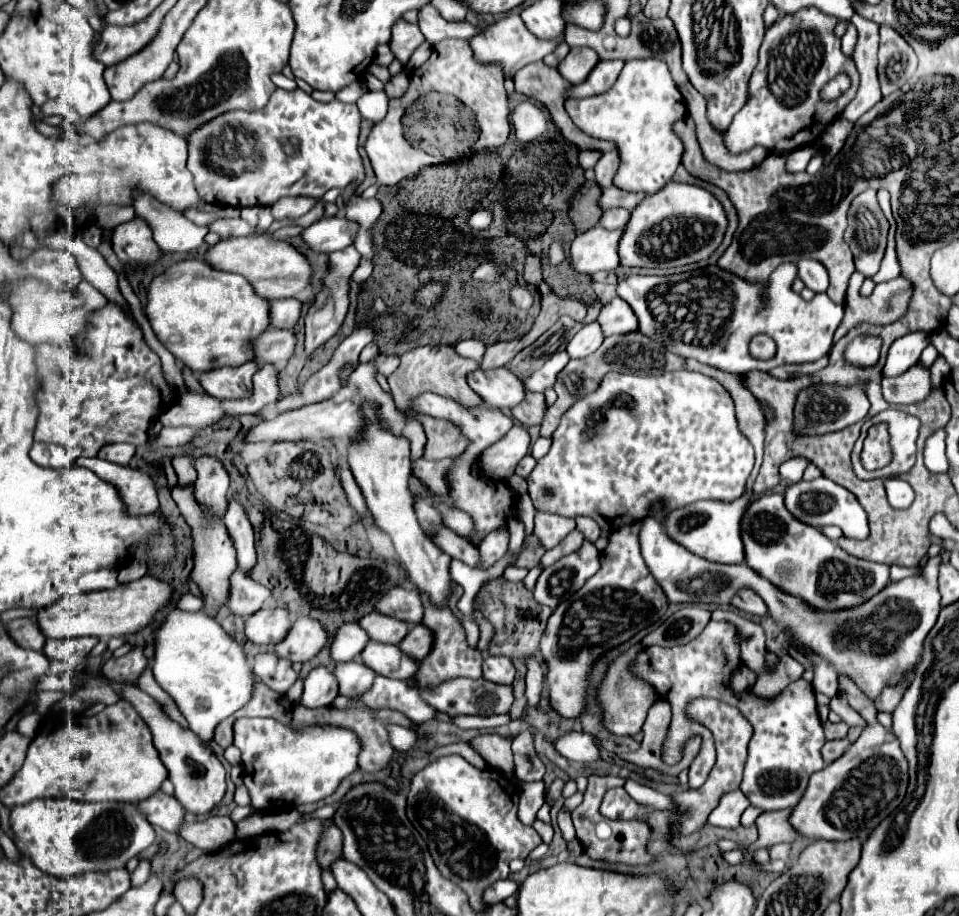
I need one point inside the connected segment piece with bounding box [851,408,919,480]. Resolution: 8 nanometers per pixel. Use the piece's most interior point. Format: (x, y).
(903, 429)

